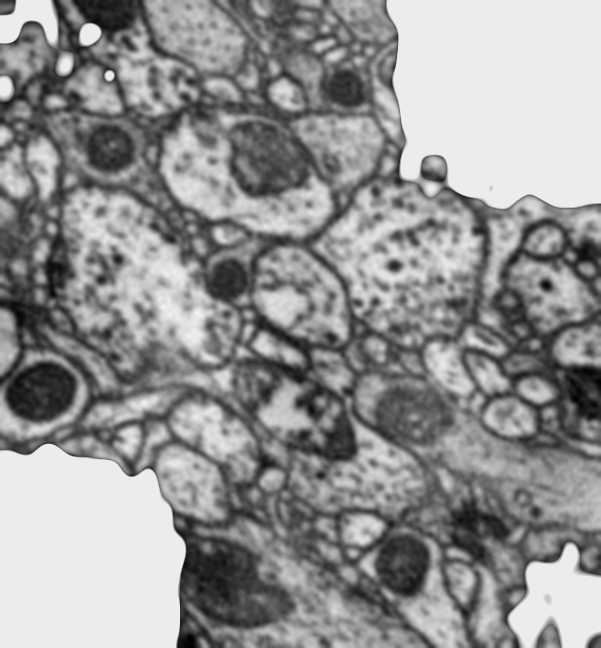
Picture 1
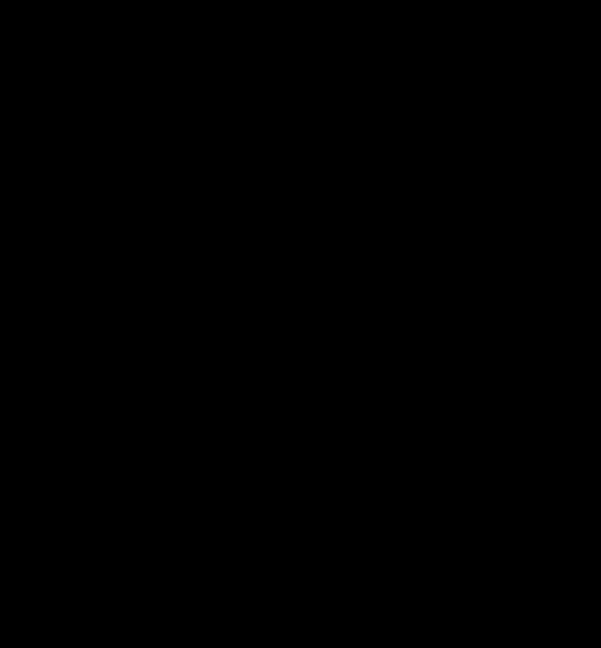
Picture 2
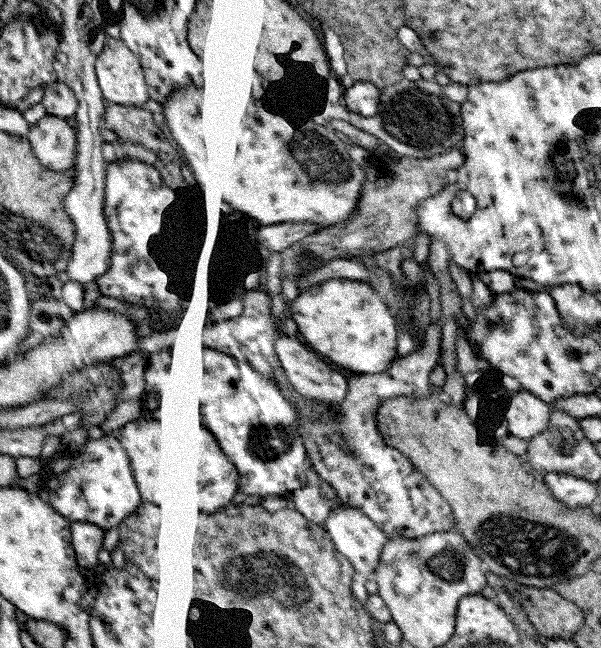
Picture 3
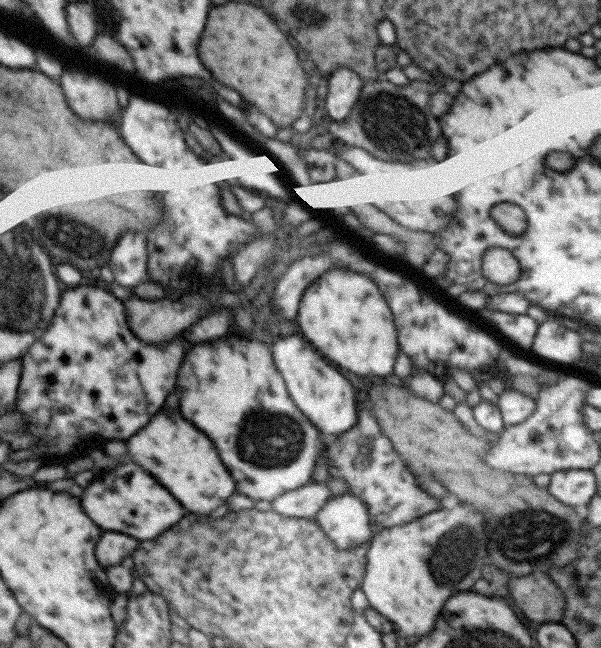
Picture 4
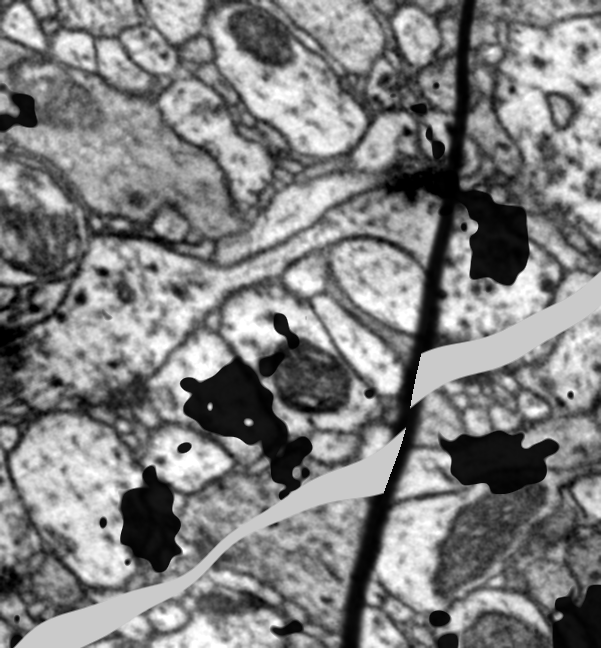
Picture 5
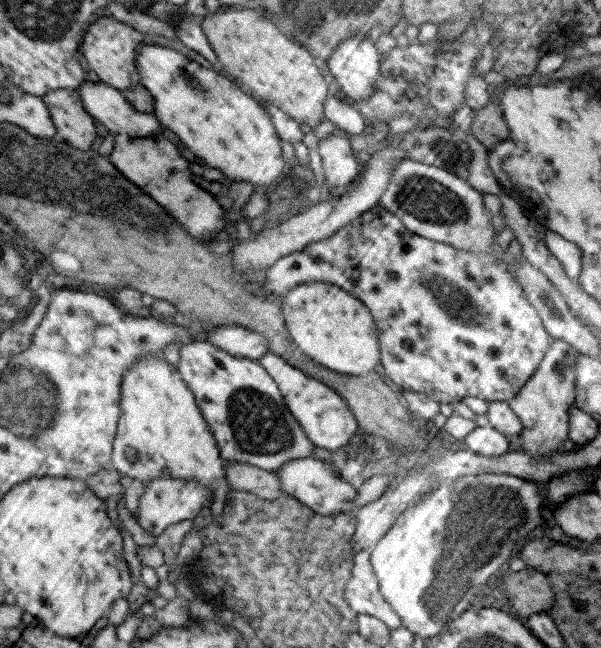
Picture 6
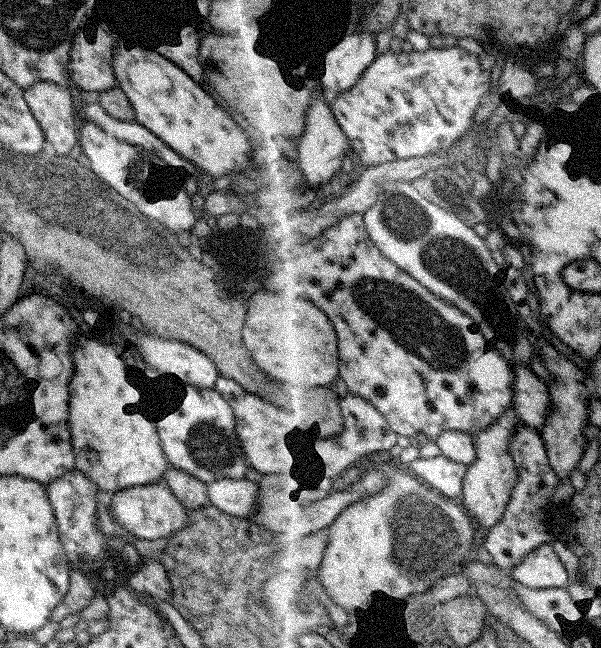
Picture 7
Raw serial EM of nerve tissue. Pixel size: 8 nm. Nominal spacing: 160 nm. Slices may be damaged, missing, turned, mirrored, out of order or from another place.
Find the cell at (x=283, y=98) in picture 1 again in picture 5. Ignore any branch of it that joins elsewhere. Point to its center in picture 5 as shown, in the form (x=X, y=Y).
(x=418, y=35)

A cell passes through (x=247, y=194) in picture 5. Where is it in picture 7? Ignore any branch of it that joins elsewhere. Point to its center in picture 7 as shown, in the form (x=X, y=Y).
(x=132, y=172)

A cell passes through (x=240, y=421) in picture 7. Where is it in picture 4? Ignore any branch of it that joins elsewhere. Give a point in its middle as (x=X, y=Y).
(x=325, y=397)

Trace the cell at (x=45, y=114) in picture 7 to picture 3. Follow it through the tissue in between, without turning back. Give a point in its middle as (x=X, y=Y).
(x=54, y=142)

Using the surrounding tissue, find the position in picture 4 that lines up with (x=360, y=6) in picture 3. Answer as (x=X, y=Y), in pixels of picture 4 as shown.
(x=333, y=2)

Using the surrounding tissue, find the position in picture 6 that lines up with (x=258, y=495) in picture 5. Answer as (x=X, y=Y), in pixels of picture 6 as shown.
(x=213, y=537)

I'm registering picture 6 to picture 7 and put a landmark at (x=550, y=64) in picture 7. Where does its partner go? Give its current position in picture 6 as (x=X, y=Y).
(x=559, y=27)

